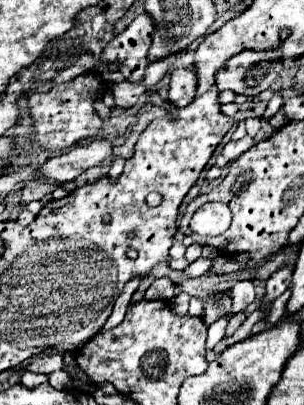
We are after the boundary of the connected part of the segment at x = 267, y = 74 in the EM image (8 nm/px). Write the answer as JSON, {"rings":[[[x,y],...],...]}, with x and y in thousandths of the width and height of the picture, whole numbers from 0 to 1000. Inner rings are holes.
{"rings":[[[806,121],[760,141],[714,180],[714,215],[720,225],[760,220],[773,230],[832,240],[885,220],[931,170],[938,160],[918,151],[918,121]]]}

